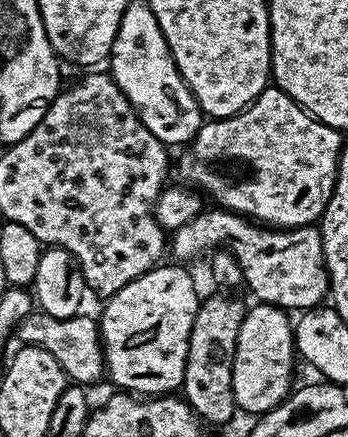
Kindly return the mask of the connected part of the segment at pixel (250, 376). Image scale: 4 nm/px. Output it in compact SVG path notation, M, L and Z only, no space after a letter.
M256 302L246 312L237 335L236 355L232 363L232 387L236 408L252 411L255 417L282 403L292 390L291 370L297 362L293 319L281 307Z

